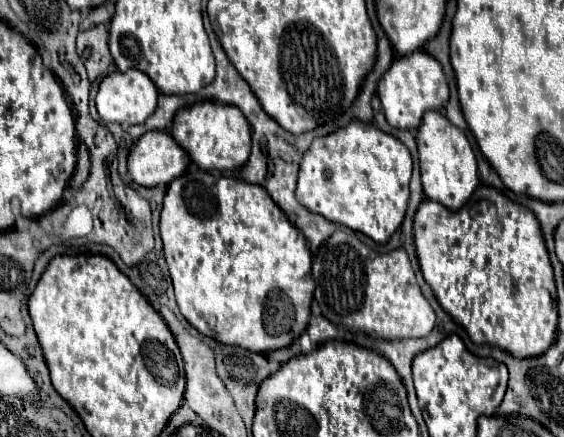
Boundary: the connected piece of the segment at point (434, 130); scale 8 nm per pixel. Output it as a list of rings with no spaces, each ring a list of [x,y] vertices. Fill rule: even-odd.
[[[429,111],[423,115],[417,129],[417,149],[425,197],[445,203],[445,207],[451,211],[461,207],[479,185],[477,161],[467,137],[455,125],[451,125],[451,121],[441,111]]]

